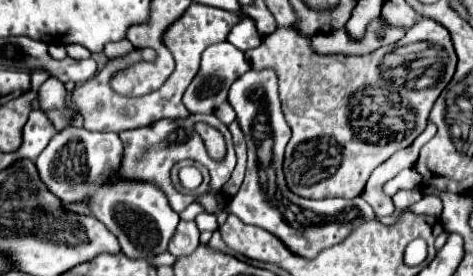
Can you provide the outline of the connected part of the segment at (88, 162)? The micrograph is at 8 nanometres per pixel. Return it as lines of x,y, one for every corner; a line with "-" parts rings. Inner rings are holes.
70,124
52,136
50,144
36,158
36,168
46,188
60,200
76,202
90,196
90,210
118,238
122,252
128,258
152,260
166,252
180,218
172,212
166,196
154,184
134,184
128,180
106,184
108,176
120,166
120,156
122,142
118,134
90,132

